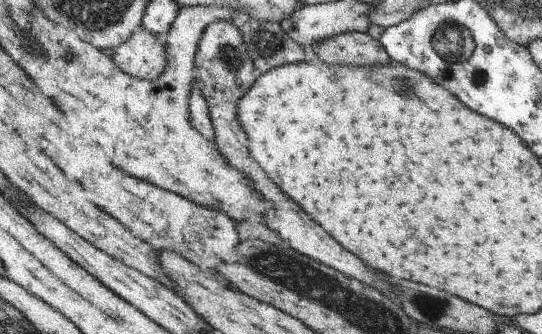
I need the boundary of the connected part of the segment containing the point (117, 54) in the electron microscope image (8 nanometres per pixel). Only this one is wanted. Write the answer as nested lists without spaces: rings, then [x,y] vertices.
[[[140,28],[132,33],[131,38],[109,53],[112,60],[125,72],[139,79],[155,81],[162,76],[168,66],[168,50],[166,44],[158,41],[156,34],[148,29]]]

